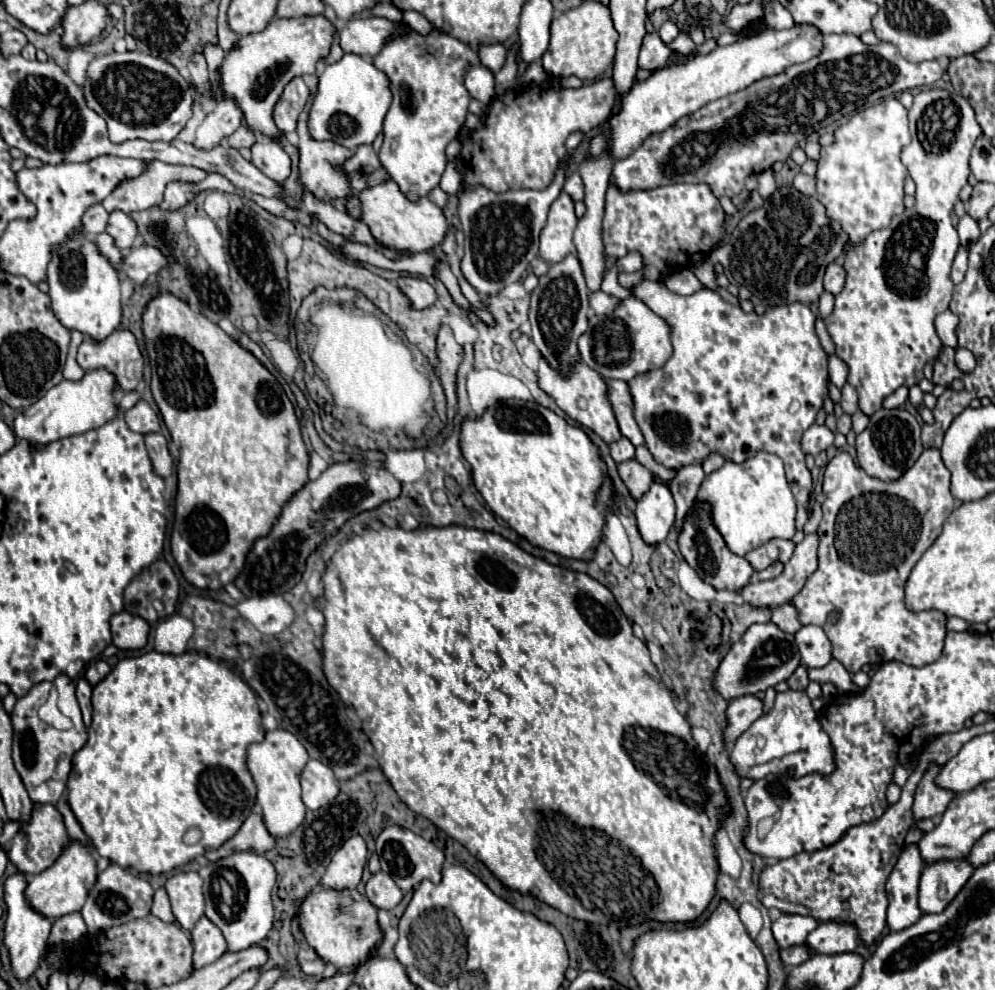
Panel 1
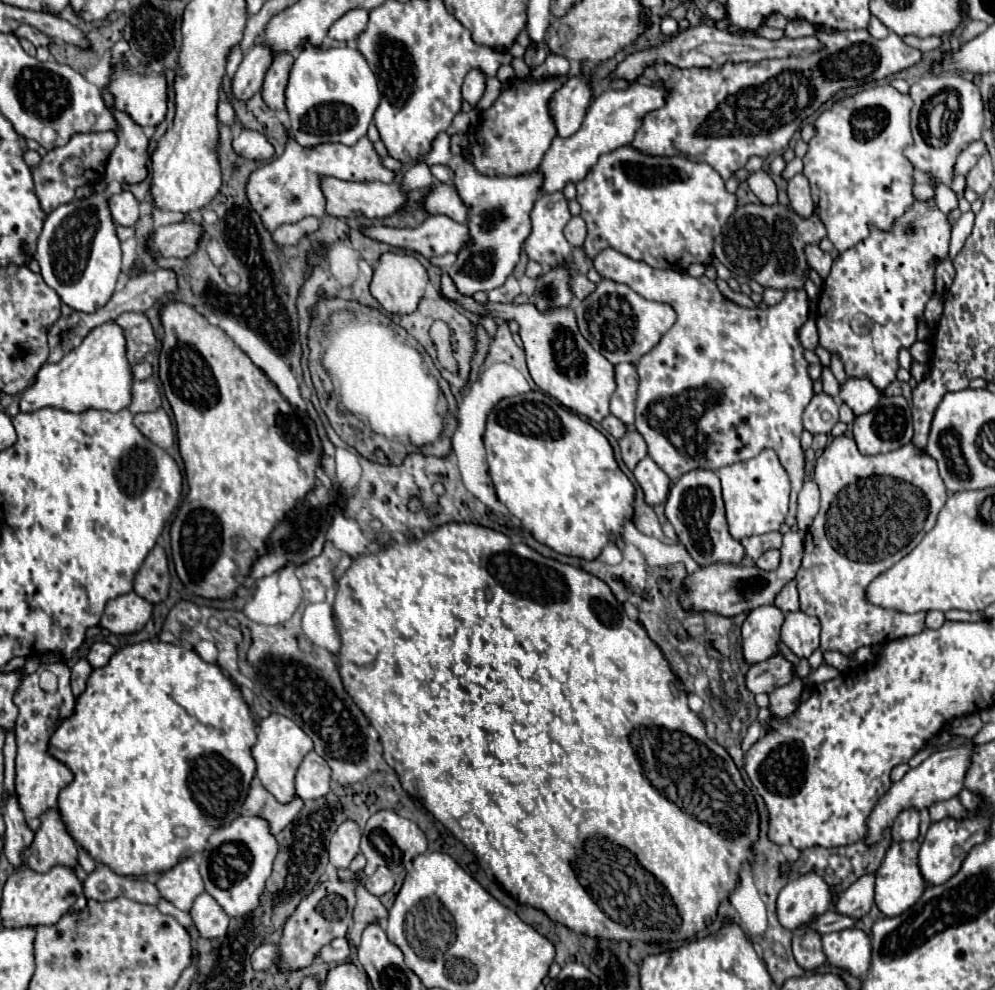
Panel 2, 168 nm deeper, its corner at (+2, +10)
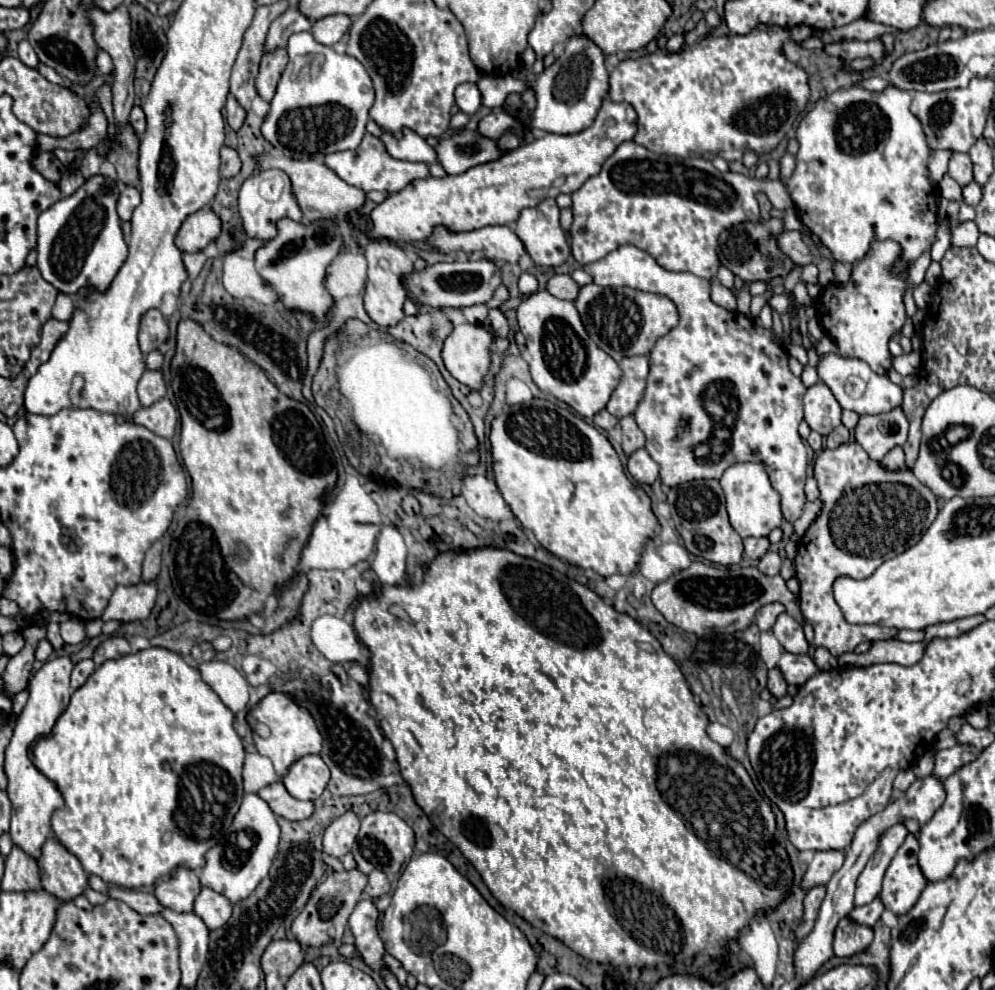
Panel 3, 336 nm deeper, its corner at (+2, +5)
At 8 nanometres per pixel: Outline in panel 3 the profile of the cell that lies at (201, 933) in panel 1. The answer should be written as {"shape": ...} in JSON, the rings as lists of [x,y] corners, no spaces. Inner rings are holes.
{"shape":[[[203,887],[199,897],[195,899],[195,909],[193,911],[213,931],[213,929],[223,927],[229,921],[231,903],[223,895],[217,895],[215,891],[209,891],[207,887]]]}

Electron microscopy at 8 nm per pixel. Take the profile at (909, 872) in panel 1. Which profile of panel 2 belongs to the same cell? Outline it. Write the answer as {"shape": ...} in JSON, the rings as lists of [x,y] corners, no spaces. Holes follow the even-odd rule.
{"shape":[[[917,840],[891,844],[891,848],[887,850],[885,860],[883,860],[881,868],[877,870],[877,880],[875,880],[875,904],[885,916],[903,914],[923,894],[925,880],[921,876],[919,866],[917,866],[917,854],[919,854],[919,842]]]}

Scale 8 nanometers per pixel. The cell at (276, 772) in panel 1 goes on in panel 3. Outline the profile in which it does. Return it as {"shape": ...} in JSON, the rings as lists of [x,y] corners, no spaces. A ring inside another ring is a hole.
{"shape":[[[269,693],[265,699],[261,699],[257,703],[257,707],[253,707],[249,711],[247,719],[251,723],[259,721],[259,723],[265,723],[269,727],[269,737],[261,737],[259,733],[253,731],[253,739],[255,739],[257,751],[273,761],[279,779],[283,779],[287,775],[289,767],[297,759],[301,759],[301,757],[305,757],[309,753],[319,753],[321,751],[321,733],[317,731],[317,727],[313,723],[313,717],[303,707],[297,707],[287,695]]]}

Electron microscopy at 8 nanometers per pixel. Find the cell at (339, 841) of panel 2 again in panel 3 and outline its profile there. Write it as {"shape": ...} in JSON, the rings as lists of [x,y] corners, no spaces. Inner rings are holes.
{"shape":[[[347,811],[345,815],[337,817],[327,829],[323,837],[323,851],[331,857],[341,859],[347,855],[357,839],[359,833],[359,817],[353,811]]]}

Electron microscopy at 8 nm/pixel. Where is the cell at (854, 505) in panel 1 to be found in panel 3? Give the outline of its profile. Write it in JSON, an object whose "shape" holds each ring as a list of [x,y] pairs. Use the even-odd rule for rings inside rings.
{"shape":[[[843,443],[837,449],[825,449],[815,461],[815,479],[821,491],[821,513],[815,523],[805,531],[803,539],[799,541],[797,557],[795,557],[795,571],[801,585],[799,593],[799,607],[805,621],[815,629],[813,647],[825,647],[833,657],[853,651],[863,641],[877,641],[877,639],[895,639],[895,627],[877,627],[877,625],[853,625],[843,617],[835,597],[833,597],[833,583],[839,577],[851,579],[867,579],[871,577],[881,563],[893,559],[913,547],[925,531],[931,527],[939,513],[937,497],[929,487],[925,487],[911,469],[887,471],[881,467],[879,461],[867,457],[859,443]]]}

